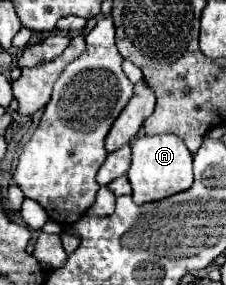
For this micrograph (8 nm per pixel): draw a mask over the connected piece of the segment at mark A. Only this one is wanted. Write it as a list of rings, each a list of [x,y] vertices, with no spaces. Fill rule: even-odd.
[[[174,134],[160,136],[140,136],[132,142],[132,166],[128,170],[128,180],[132,184],[132,200],[136,204],[156,202],[172,194],[184,192],[192,186],[192,154],[188,152],[182,138]]]

